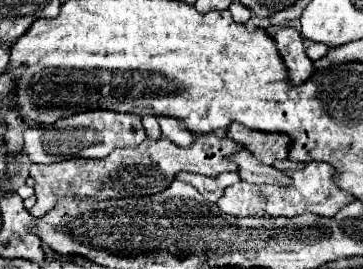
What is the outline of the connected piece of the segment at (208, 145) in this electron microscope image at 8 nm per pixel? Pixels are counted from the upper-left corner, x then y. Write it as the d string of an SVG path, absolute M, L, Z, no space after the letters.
M205 133L195 139L189 149L177 147L165 137L145 139L137 149L113 149L111 155L103 159L67 159L53 165L31 165L31 177L35 179L37 203L29 211L33 217L47 215L63 197L95 197L95 199L123 199L133 195L153 195L167 189L179 171L199 173L215 177L225 171L235 171L237 165L223 161L223 157L241 149L227 137L215 133Z

